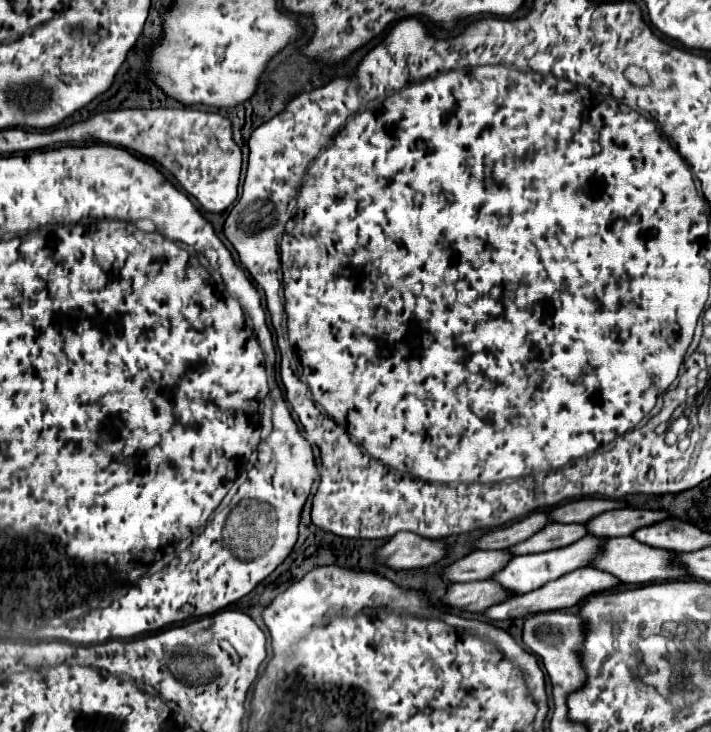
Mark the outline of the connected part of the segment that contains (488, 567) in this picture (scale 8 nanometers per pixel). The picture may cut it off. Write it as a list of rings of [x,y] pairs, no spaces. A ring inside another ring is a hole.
[[[476,550],[444,570],[444,578],[450,582],[472,582],[488,580],[492,572],[500,572],[504,564],[512,560],[508,550]]]

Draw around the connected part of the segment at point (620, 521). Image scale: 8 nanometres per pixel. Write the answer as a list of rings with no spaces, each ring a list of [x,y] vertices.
[[[620,508],[592,518],[586,526],[588,526],[588,532],[594,536],[614,538],[614,536],[632,536],[632,532],[636,532],[640,526],[656,524],[658,520],[666,520],[666,518],[670,518],[670,514],[662,510]]]

